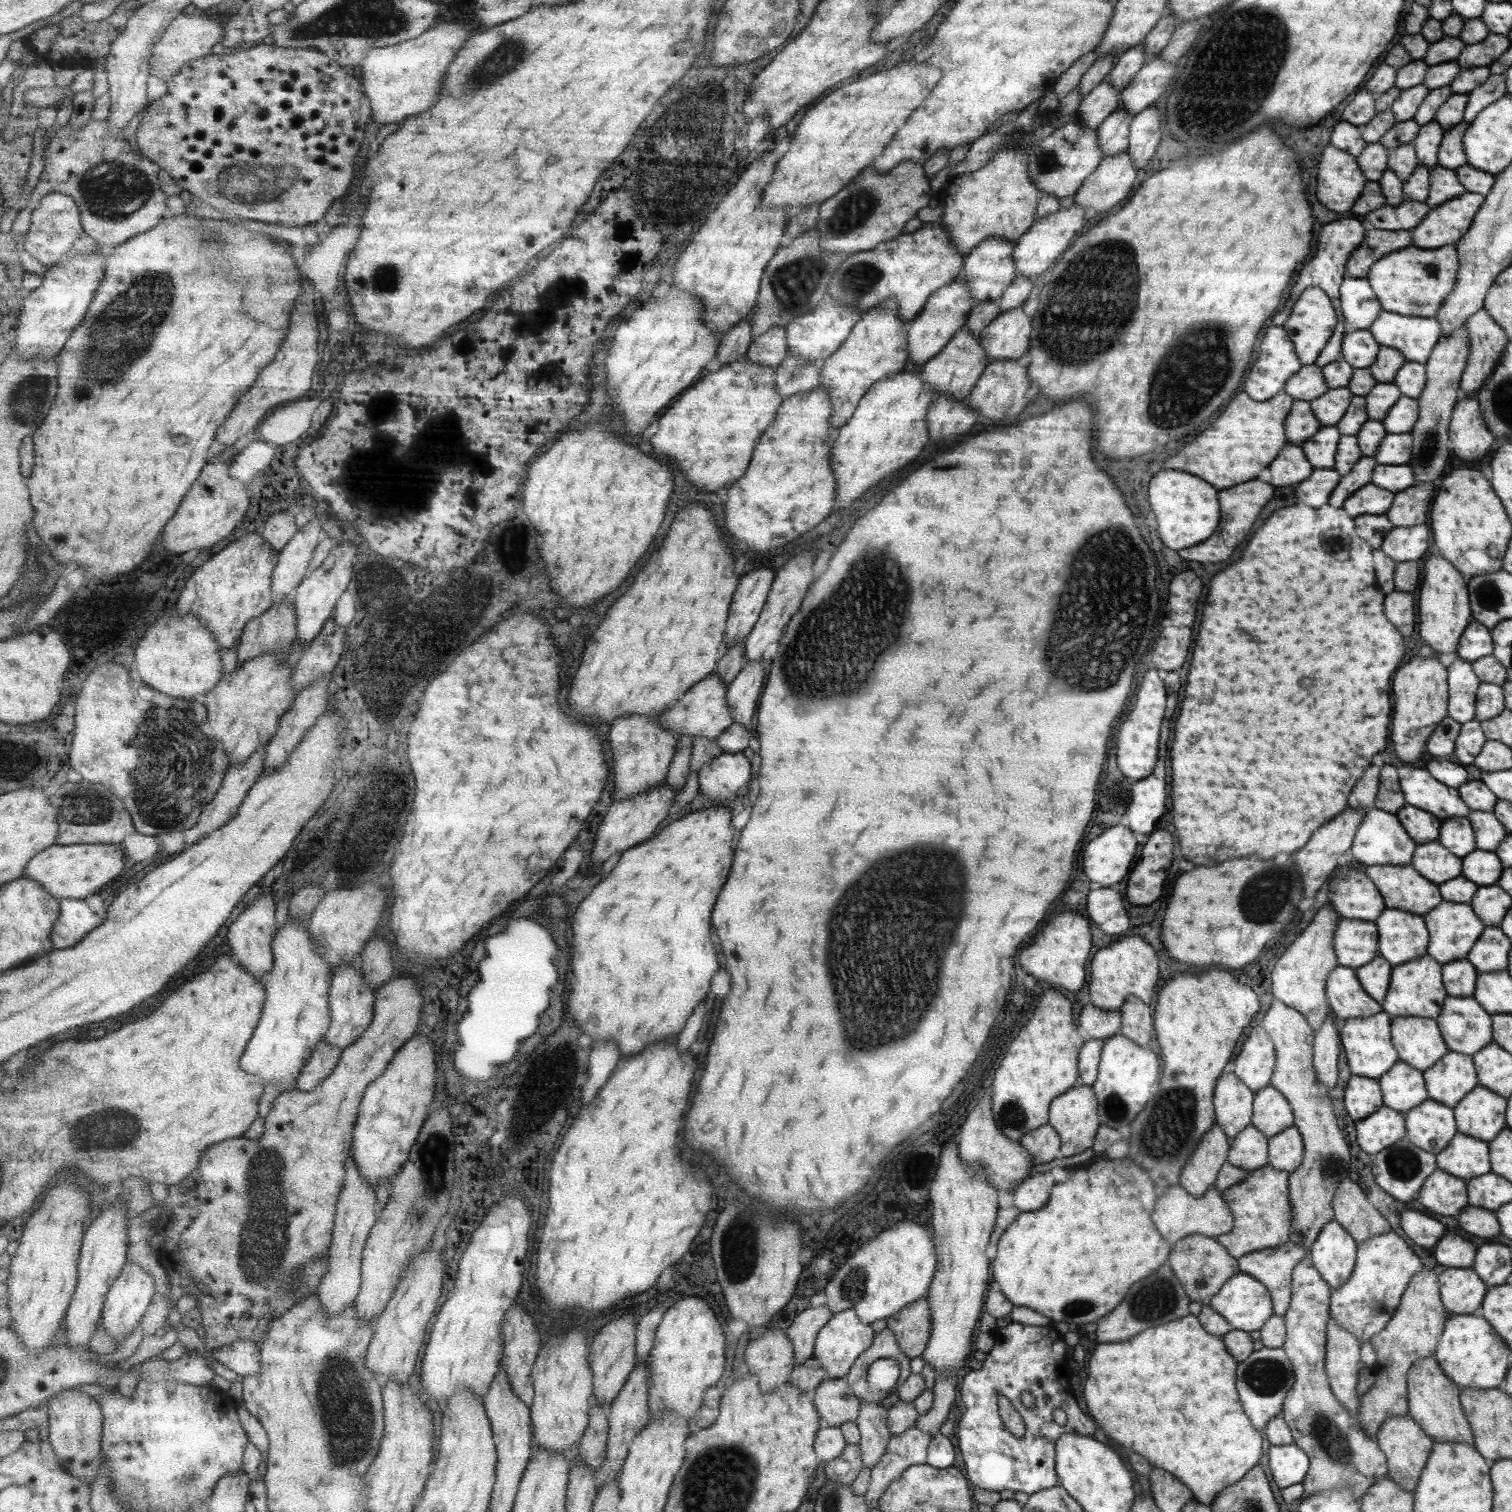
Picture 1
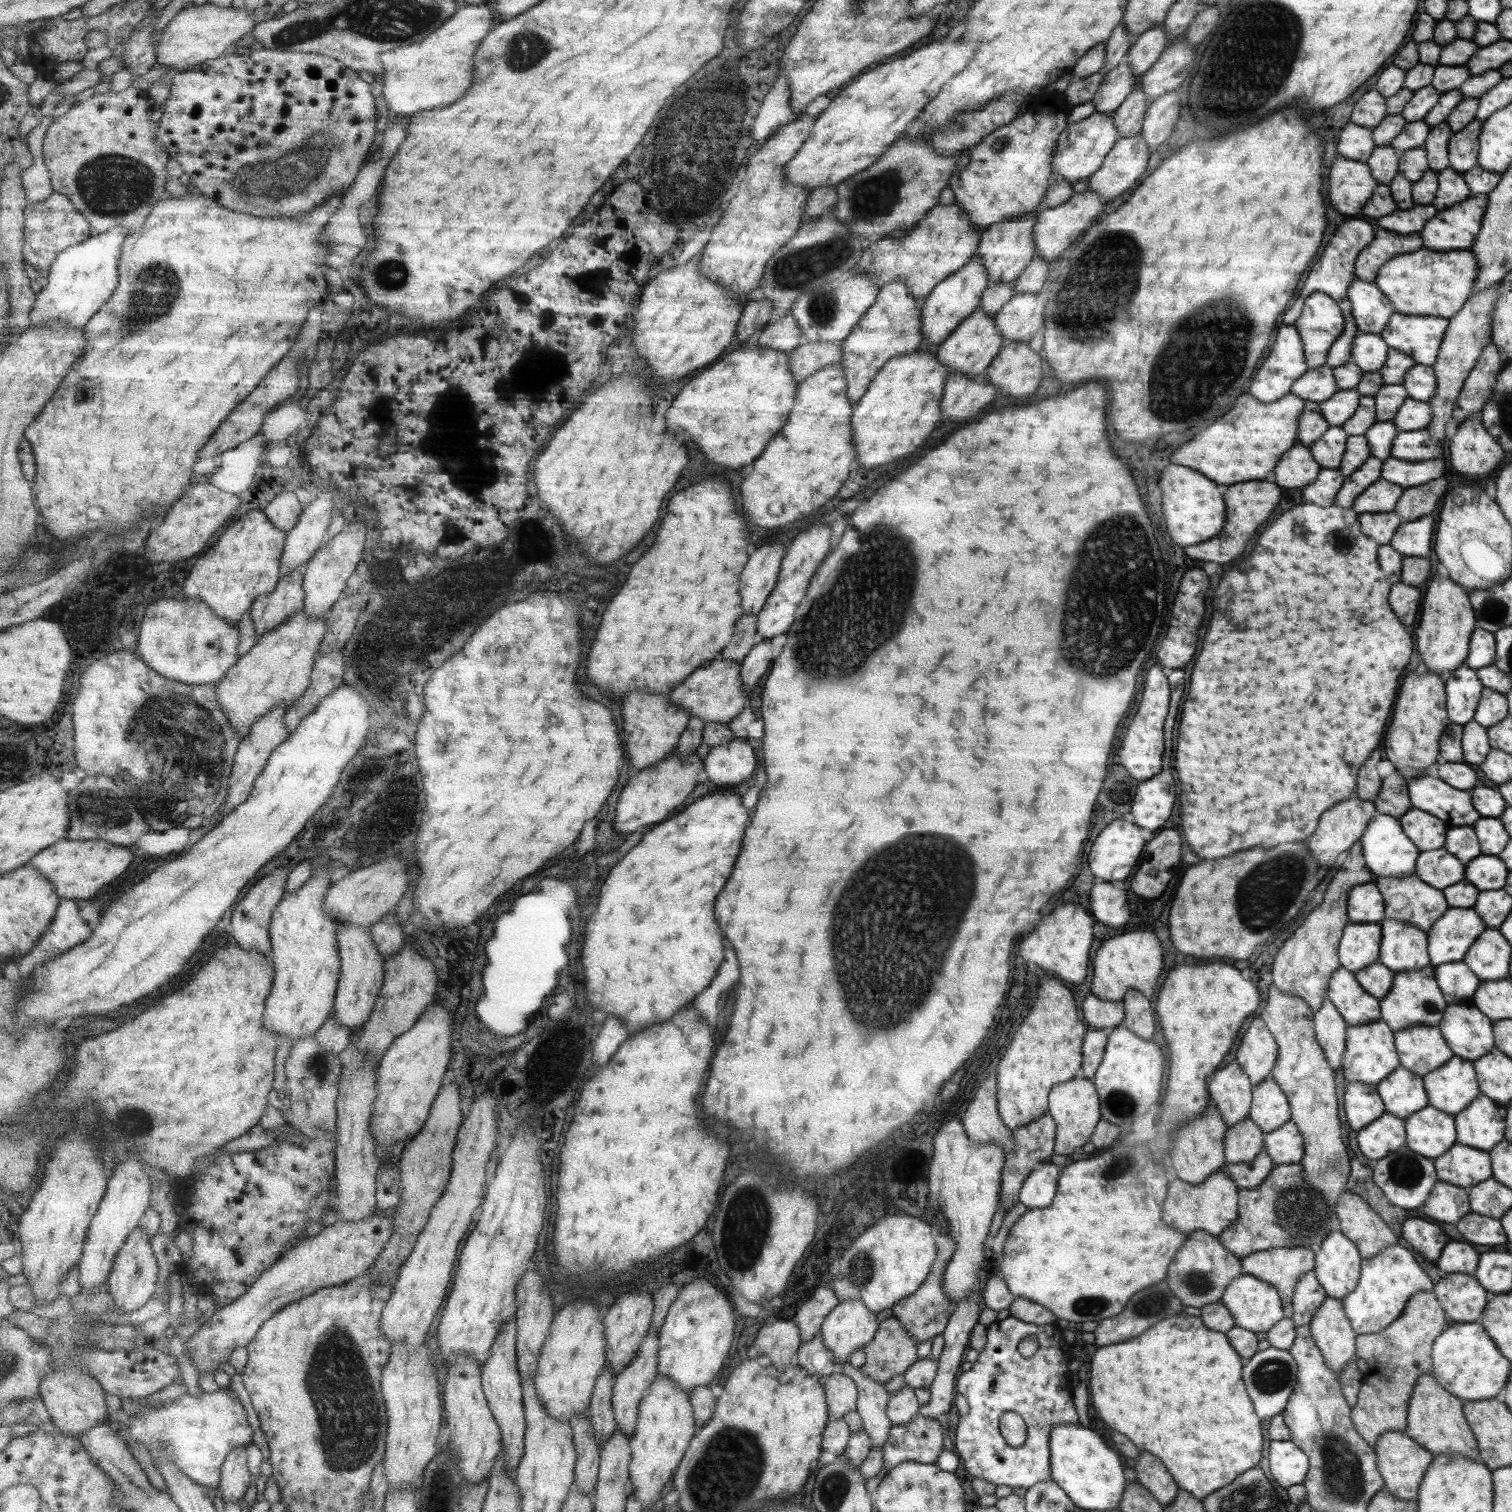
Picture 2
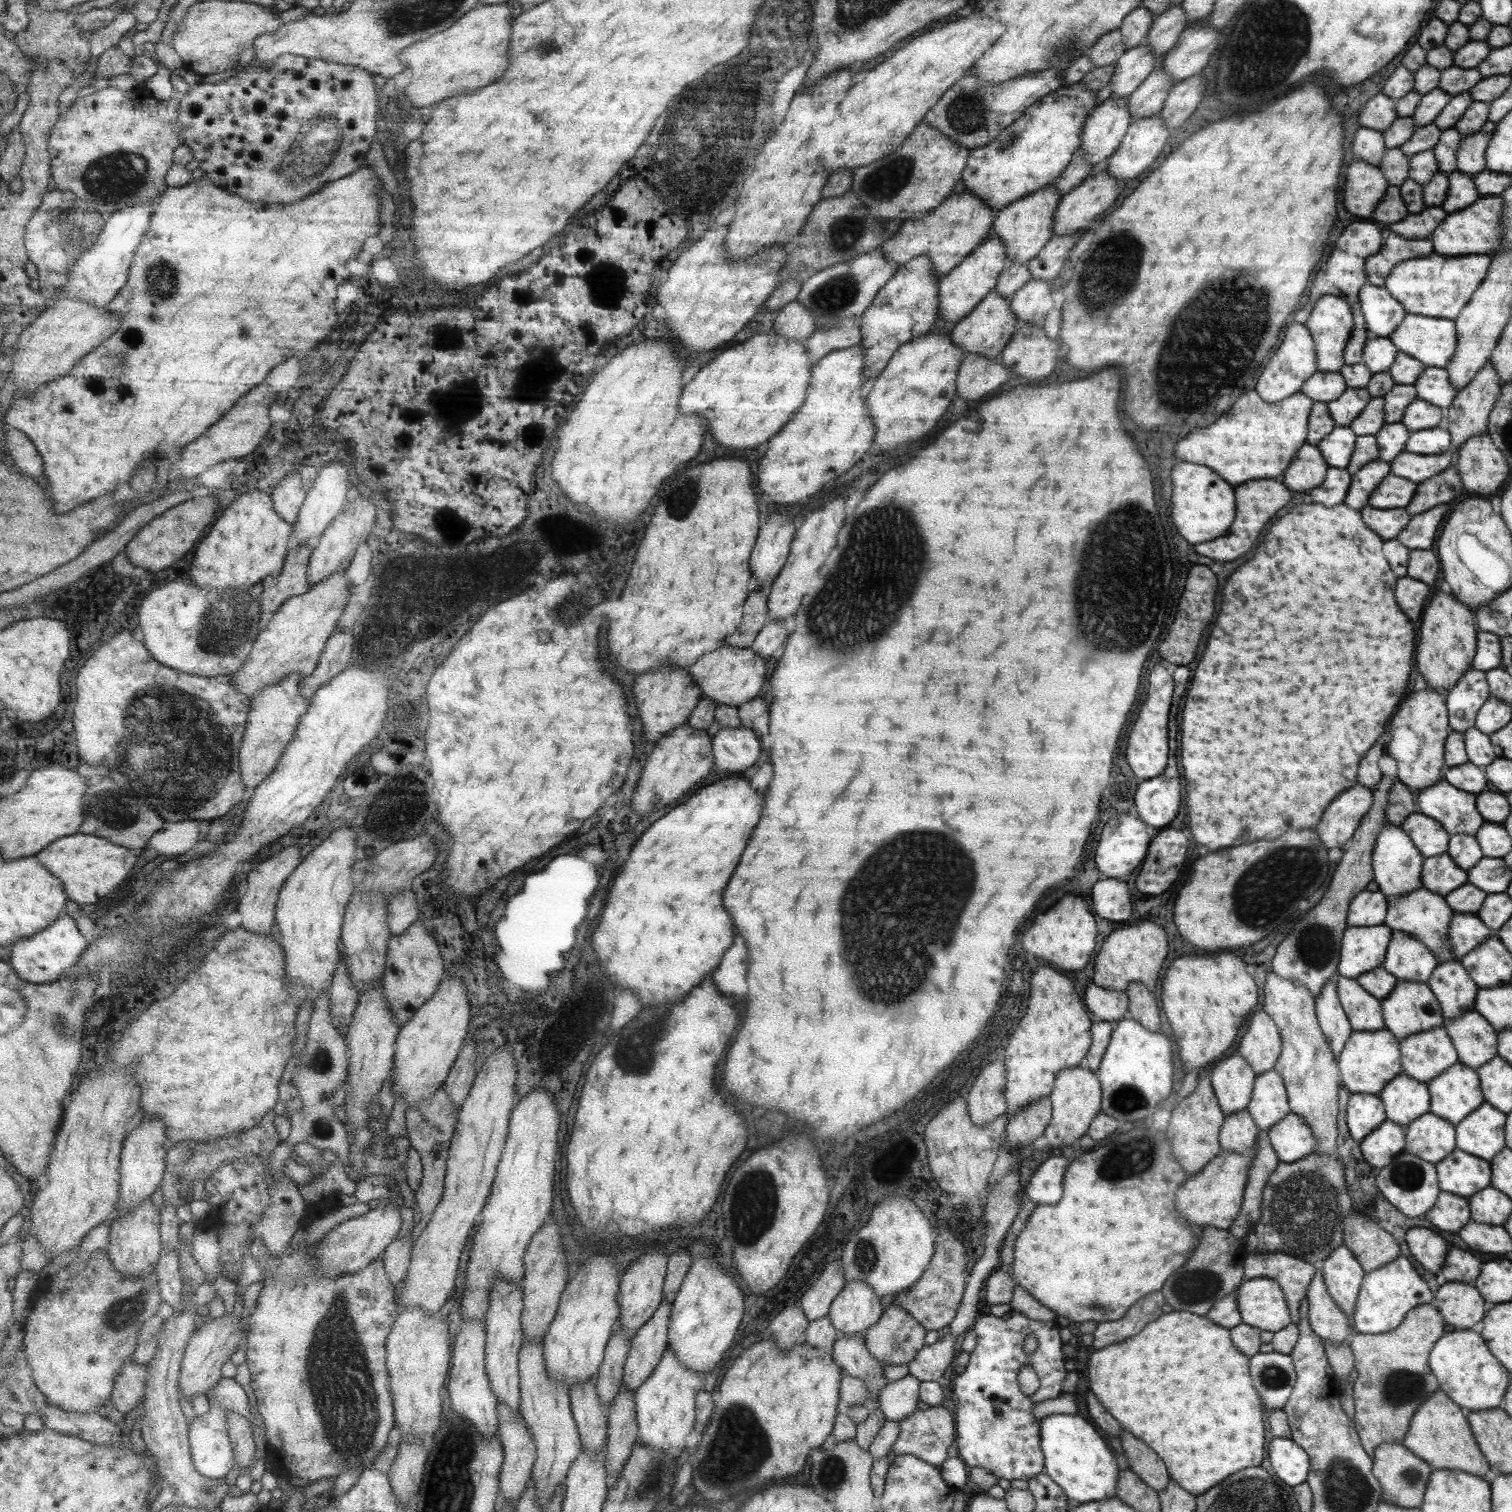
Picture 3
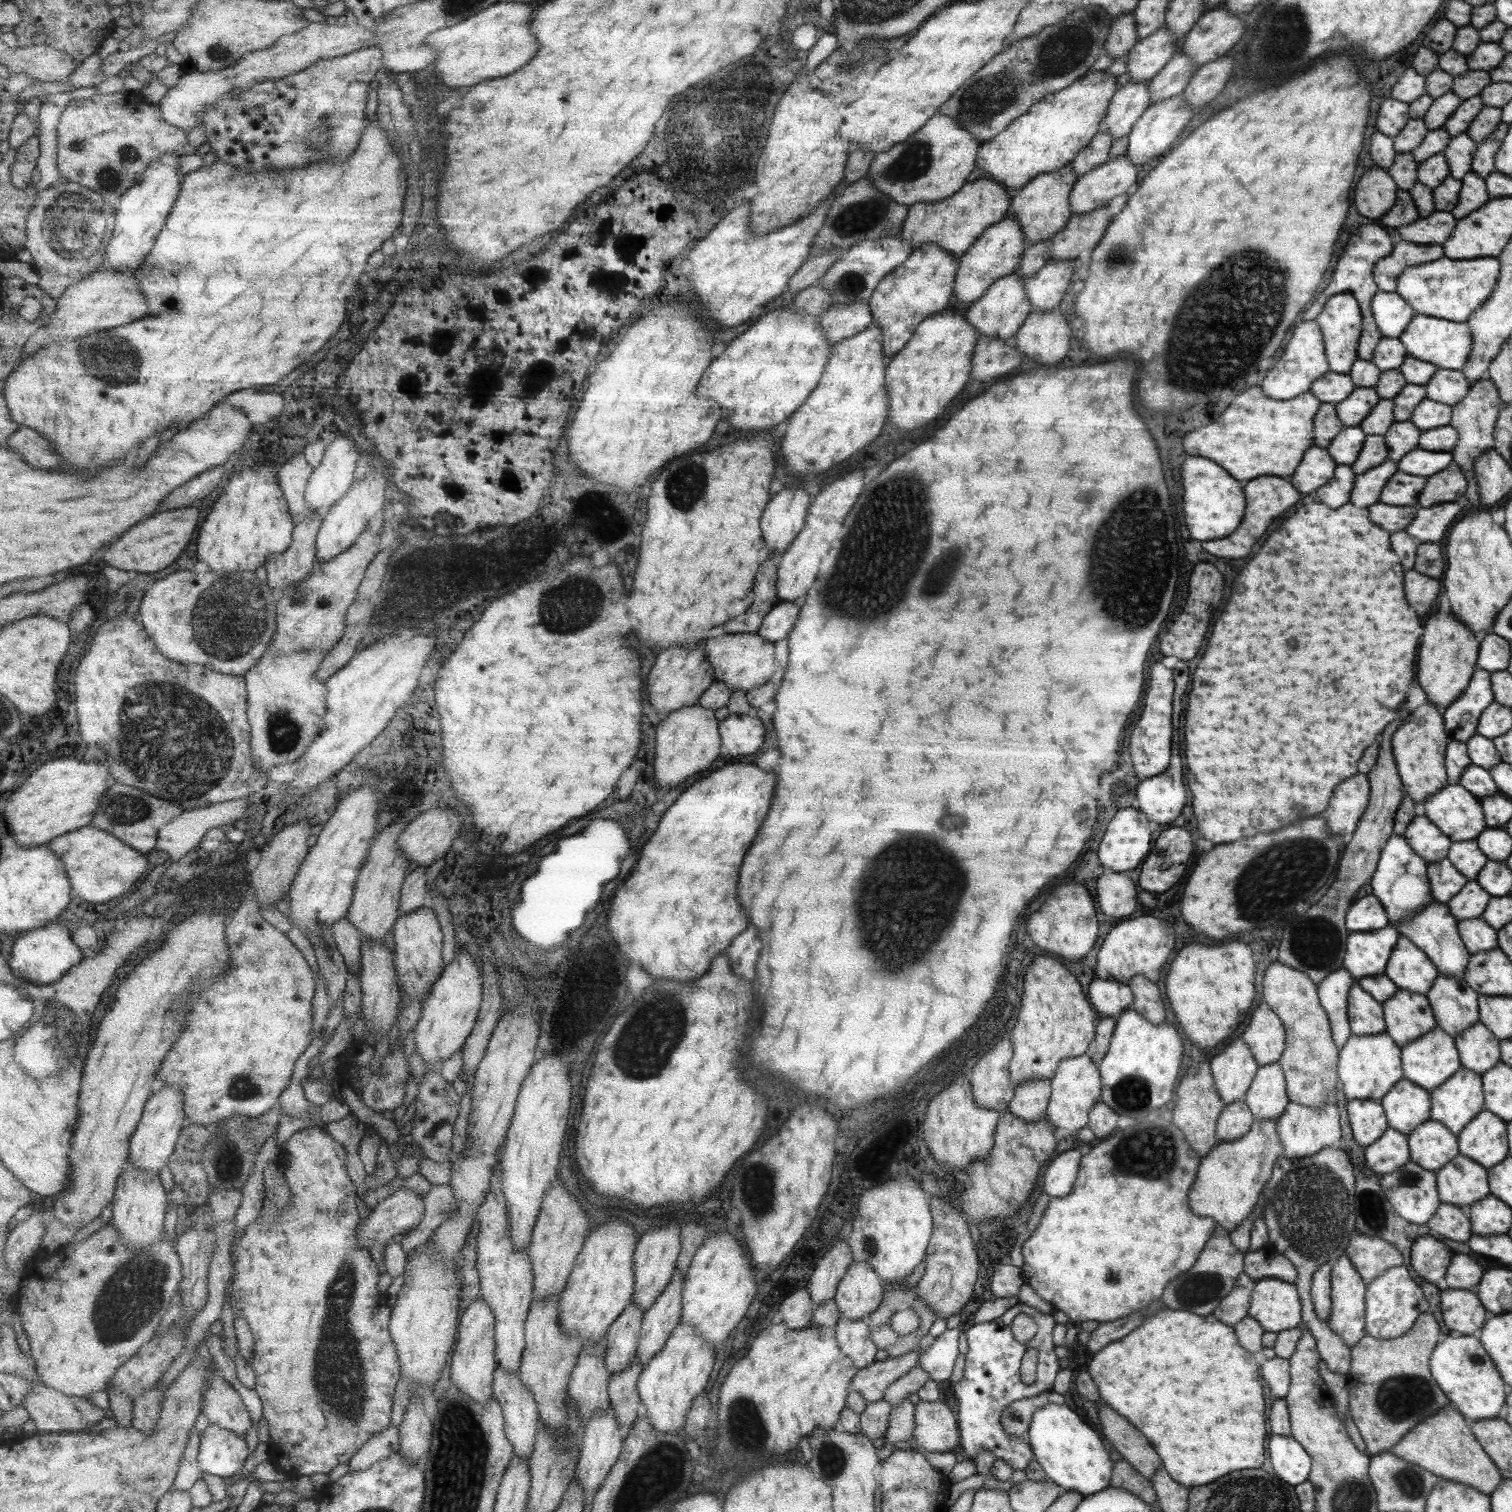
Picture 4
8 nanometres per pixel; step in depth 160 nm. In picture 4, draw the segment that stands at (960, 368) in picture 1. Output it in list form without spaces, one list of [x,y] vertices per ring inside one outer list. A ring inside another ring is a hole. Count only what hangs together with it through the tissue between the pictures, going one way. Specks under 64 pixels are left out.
[[[1016,272],[1000,278],[988,286],[988,290],[979,300],[973,301],[963,310],[966,321],[973,326],[980,337],[993,337],[1004,341],[1013,339],[1016,330],[1024,324],[1033,307],[1025,294],[1024,281]]]

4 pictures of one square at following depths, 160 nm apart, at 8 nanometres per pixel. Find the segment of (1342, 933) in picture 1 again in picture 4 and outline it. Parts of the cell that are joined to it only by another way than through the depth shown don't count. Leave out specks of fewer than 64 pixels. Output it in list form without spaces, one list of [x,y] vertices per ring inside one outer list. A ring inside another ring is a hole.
[[[1389,924],[1384,929],[1371,932],[1348,932],[1343,966],[1352,974],[1354,979],[1384,974],[1384,970],[1388,966],[1389,957],[1396,946],[1397,937],[1400,935]]]

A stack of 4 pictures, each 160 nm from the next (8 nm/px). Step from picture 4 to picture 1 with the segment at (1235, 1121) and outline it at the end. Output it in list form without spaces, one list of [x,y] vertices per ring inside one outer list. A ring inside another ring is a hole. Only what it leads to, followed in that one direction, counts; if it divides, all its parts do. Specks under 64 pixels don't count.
[[[1245,1126],[1245,1129],[1235,1138],[1229,1139],[1228,1143],[1231,1148],[1227,1152],[1227,1162],[1234,1168],[1251,1172],[1268,1165],[1268,1137],[1257,1131],[1255,1127]]]

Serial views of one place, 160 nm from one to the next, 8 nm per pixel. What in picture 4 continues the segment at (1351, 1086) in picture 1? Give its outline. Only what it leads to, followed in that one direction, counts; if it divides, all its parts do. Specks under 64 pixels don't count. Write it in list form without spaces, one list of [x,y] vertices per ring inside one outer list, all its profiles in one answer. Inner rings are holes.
[[[1351,1100],[1346,1112],[1354,1142],[1359,1147],[1367,1147],[1382,1137],[1388,1130],[1387,1116],[1380,1102]]]

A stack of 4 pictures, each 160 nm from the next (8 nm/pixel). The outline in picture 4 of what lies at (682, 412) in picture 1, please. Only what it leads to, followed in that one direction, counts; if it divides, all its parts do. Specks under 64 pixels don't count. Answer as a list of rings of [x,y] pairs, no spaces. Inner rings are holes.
[[[791,304],[775,308],[766,315],[758,315],[754,323],[735,340],[731,340],[725,352],[713,360],[713,366],[705,372],[705,378],[701,378],[701,386],[697,386],[697,396],[715,398],[715,402],[725,410],[727,420],[735,430],[759,432],[789,418],[789,414],[793,414],[804,404],[819,384],[829,356],[831,343],[821,328],[819,317],[799,314]]]

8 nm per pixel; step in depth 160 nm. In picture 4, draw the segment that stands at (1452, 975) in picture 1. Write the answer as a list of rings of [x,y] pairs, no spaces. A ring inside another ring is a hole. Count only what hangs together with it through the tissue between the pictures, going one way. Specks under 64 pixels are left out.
[[[1439,975],[1426,997],[1436,1026],[1453,1037],[1479,1021],[1479,994],[1464,979]]]

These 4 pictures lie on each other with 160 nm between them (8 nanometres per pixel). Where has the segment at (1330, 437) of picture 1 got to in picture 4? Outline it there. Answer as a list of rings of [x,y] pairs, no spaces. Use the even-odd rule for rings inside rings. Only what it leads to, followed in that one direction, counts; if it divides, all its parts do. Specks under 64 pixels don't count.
[[[1343,427],[1326,448],[1335,464],[1353,464],[1361,450],[1365,435],[1359,427]]]

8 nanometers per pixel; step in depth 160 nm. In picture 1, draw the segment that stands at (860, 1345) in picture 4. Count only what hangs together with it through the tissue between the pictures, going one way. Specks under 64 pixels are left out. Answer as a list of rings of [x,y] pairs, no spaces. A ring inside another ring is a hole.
[[[859,1401],[860,1408],[856,1418],[856,1425],[860,1432],[860,1448],[863,1467],[871,1468],[880,1460],[891,1438],[891,1431],[887,1430],[888,1411],[880,1401]]]

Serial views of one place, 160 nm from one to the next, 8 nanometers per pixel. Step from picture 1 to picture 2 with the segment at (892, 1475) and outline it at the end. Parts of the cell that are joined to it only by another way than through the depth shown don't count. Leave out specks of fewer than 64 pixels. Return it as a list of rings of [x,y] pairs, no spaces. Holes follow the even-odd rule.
[[[919,1413],[909,1422],[892,1425],[882,1446],[883,1466],[878,1477],[905,1461],[935,1464],[943,1450],[943,1428],[939,1421]]]

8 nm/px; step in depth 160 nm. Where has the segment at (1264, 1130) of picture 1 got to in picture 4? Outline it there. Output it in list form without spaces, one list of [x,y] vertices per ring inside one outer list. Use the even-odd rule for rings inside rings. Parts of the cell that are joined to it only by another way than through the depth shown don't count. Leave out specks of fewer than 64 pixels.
[[[1279,1062],[1260,1066],[1256,1077],[1244,1094],[1245,1102],[1254,1120],[1273,1120],[1288,1107],[1288,1093],[1284,1073]]]

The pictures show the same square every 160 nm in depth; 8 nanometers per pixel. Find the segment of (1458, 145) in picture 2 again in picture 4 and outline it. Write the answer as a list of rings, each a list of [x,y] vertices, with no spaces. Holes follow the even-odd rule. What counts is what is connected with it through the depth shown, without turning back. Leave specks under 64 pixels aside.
[[[1500,122],[1500,125],[1485,139],[1476,144],[1475,155],[1471,158],[1470,172],[1485,179],[1487,175],[1496,171],[1495,157],[1497,150],[1500,150],[1501,143],[1508,134],[1508,124]]]

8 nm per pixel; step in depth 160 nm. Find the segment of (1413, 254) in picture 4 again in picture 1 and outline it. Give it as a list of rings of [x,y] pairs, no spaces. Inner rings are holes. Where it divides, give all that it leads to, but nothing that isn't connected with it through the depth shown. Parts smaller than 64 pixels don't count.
[[[1371,229],[1365,234],[1363,244],[1359,245],[1351,254],[1347,262],[1347,275],[1350,278],[1365,278],[1369,272],[1369,266],[1383,258],[1385,254],[1393,250],[1401,250],[1411,246],[1412,238],[1408,230]]]

